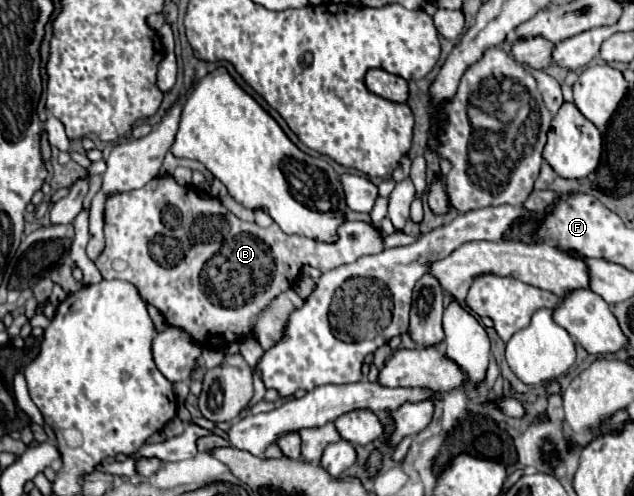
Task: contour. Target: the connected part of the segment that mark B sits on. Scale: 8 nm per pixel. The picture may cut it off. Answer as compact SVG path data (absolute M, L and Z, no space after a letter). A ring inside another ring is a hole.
M165 175L165 177L155 177L155 179L151 179L151 181L149 181L145 187L141 187L141 189L133 189L133 191L127 191L127 193L117 193L117 195L113 195L113 197L107 197L107 201L105 201L105 249L103 249L103 253L97 257L95 265L97 265L97 269L101 271L103 279L121 279L121 281L133 283L133 285L137 287L137 291L141 293L141 297L143 297L145 301L149 301L151 305L155 305L155 307L161 311L161 315L165 317L165 321L167 321L169 325L173 325L173 327L177 327L177 329L189 333L197 345L201 345L201 347L223 347L223 345L227 345L227 343L241 341L243 337L257 337L257 335L255 335L255 323L257 323L259 313L261 313L279 293L289 291L289 289L295 285L295 281L297 281L297 277L299 277L299 273L301 273L301 269L303 269L305 265L311 265L311 267L317 267L317 269L321 269L321 271L327 271L327 269L335 269L335 267L339 267L339 265L343 265L343 263L353 263L353 261L359 259L361 255L379 253L379 251L383 251L383 249L385 249L385 245L383 245L383 235L381 235L381 231L379 231L377 227L369 225L369 223L363 223L363 221L343 221L343 223L339 225L339 229L337 229L337 241L335 241L335 243L313 241L313 239L301 237L301 235L287 235L287 233L281 231L281 227L279 227L277 223L273 223L273 225L267 227L267 229L261 229L261 227L255 225L255 223L247 223L247 221L237 219L229 209L225 209L225 207L221 205L219 199L215 199L215 197L201 197L195 187L191 187L191 185L179 185L171 175ZM259 295L263 295L263 305L255 305L255 297L259 297Z

